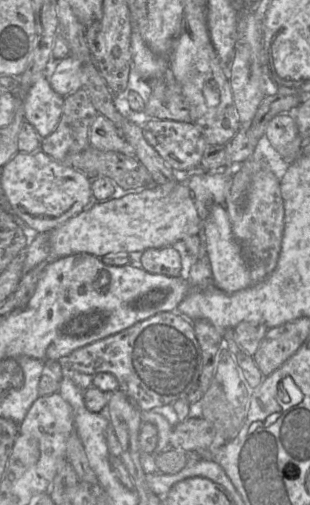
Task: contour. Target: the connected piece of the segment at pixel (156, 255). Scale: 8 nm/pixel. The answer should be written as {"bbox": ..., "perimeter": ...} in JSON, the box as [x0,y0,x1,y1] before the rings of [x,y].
{"bbox":[141,246,182,277],"perimeter":[[[172,246],[143,251],[141,265],[143,270],[151,274],[177,277],[182,272],[180,252]]]}

